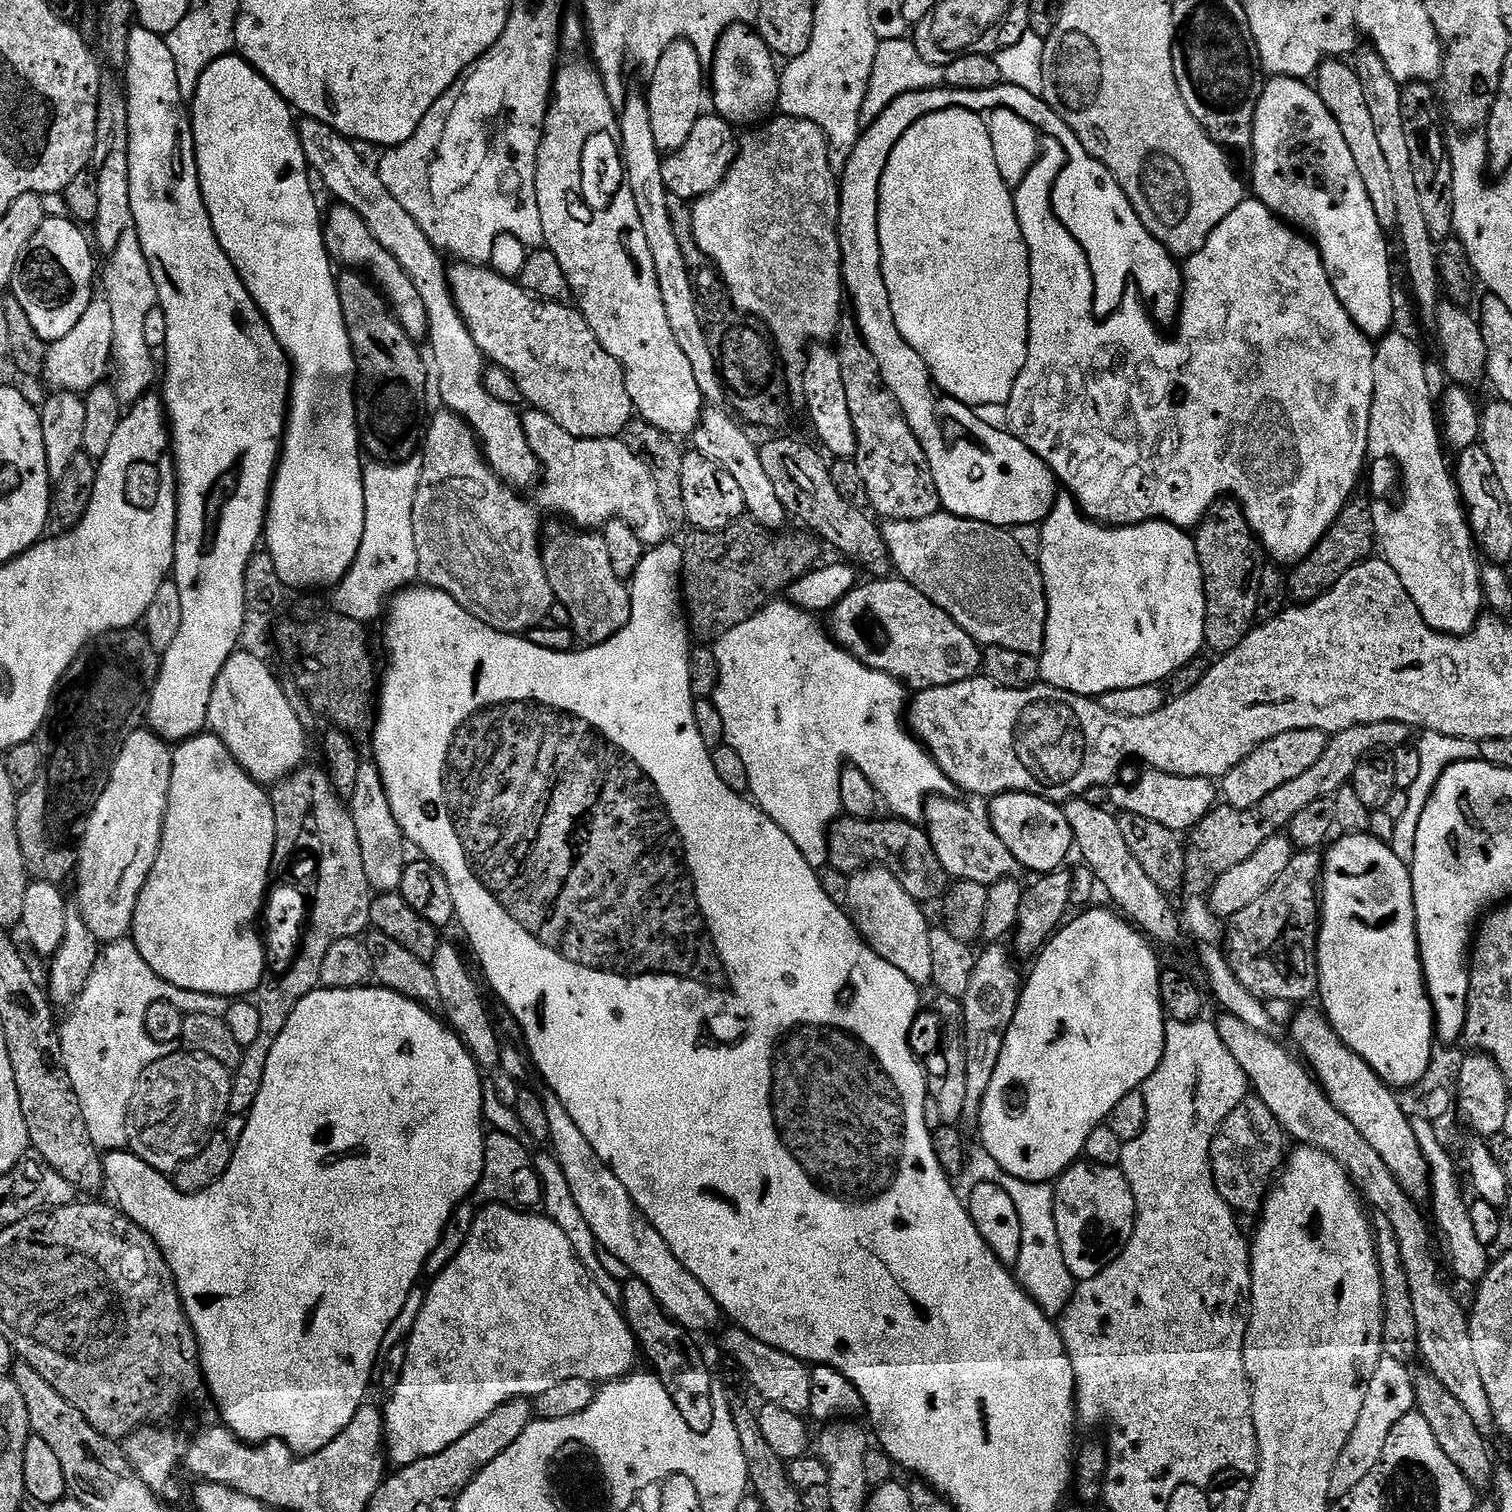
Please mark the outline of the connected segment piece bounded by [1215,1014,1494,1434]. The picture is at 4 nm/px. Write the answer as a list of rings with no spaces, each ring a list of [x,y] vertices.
[[[1229,1014],[1221,1015],[1221,1017],[1221,1020],[1215,1021],[1215,1025],[1222,1042],[1226,1042],[1226,1050],[1230,1050],[1230,1054],[1234,1054],[1234,1062],[1238,1062],[1238,1066],[1242,1066],[1251,1091],[1259,1100],[1266,1102],[1266,1106],[1270,1106],[1270,1114],[1274,1114],[1274,1118],[1278,1118],[1285,1133],[1291,1139],[1293,1136],[1301,1145],[1321,1148],[1326,1154],[1334,1157],[1348,1171],[1348,1178],[1355,1184],[1361,1197],[1371,1207],[1373,1204],[1376,1212],[1386,1214],[1390,1226],[1394,1226],[1394,1234],[1398,1234],[1398,1247],[1402,1250],[1402,1264],[1406,1266],[1406,1278],[1410,1281],[1410,1296],[1414,1301],[1414,1322],[1418,1322],[1419,1359],[1421,1361],[1424,1359],[1423,1367],[1431,1372],[1434,1378],[1438,1378],[1438,1382],[1442,1382],[1442,1386],[1446,1386],[1446,1390],[1450,1390],[1450,1394],[1454,1394],[1454,1398],[1458,1398],[1459,1404],[1469,1412],[1470,1418],[1474,1418],[1474,1426],[1478,1426],[1480,1432],[1491,1433],[1494,1425],[1490,1410],[1490,1397],[1486,1395],[1486,1389],[1482,1386],[1482,1377],[1474,1359],[1474,1342],[1470,1342],[1470,1330],[1468,1329],[1469,1313],[1452,1297],[1451,1290],[1444,1285],[1440,1264],[1436,1261],[1435,1254],[1432,1253],[1433,1233],[1430,1231],[1429,1223],[1427,1226],[1420,1214],[1419,1208],[1421,1207],[1398,1186],[1394,1174],[1390,1174],[1390,1166],[1386,1166],[1386,1162],[1382,1162],[1378,1150],[1374,1150],[1374,1146],[1370,1146],[1370,1142],[1366,1142],[1366,1138],[1362,1138],[1362,1134],[1358,1134],[1358,1130],[1354,1130],[1354,1122],[1350,1122],[1350,1118],[1343,1116],[1329,1102],[1328,1096],[1320,1089],[1315,1077],[1297,1060],[1295,1055],[1287,1056],[1275,1044],[1277,1041],[1273,1037],[1262,1034],[1258,1030],[1252,1030],[1250,1026],[1246,1026],[1246,1022]]]

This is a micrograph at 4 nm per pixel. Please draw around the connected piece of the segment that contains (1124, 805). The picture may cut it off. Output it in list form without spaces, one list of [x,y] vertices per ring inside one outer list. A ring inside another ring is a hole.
[[[1144,770],[1144,773],[1133,782],[1132,788],[1117,783],[1111,789],[1112,800],[1120,812],[1139,814],[1142,818],[1150,818],[1154,822],[1162,822],[1171,832],[1177,834],[1191,833],[1206,814],[1217,807],[1218,788],[1206,776],[1179,776],[1155,770]],[[1116,788],[1116,789],[1115,789]],[[1217,796],[1217,800],[1216,800]]]

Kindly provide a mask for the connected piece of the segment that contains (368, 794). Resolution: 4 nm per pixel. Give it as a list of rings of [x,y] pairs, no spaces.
[[[363,761],[358,770],[357,785],[348,797],[348,808],[354,818],[355,830],[362,851],[362,864],[365,867],[367,881],[375,893],[399,891],[404,867],[408,863],[407,843],[404,832],[398,826],[390,808],[389,796],[385,792],[381,774],[375,763]]]

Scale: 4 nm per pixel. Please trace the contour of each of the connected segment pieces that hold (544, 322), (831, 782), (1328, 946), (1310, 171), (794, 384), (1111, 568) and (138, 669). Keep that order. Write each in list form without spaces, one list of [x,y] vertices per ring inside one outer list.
[[[456,262],[453,265],[447,269],[448,285],[470,334],[474,334],[474,342],[478,342],[491,363],[502,366],[502,370],[506,370],[514,382],[518,382],[524,400],[532,403],[529,405],[535,411],[554,418],[562,430],[583,440],[619,437],[634,418],[624,371],[619,362],[598,342],[594,330],[590,330],[584,321],[584,315],[567,303],[531,296],[515,279],[500,276],[491,267],[467,262]]]
[[[769,602],[759,611],[754,613],[749,620],[734,626],[726,635],[715,641],[714,651],[717,660],[717,668],[720,671],[720,680],[714,693],[714,699],[718,706],[718,714],[722,714],[722,726],[724,727],[724,739],[734,750],[738,750],[742,757],[742,763],[746,765],[746,778],[748,779],[748,792],[751,799],[761,808],[766,815],[774,818],[782,831],[788,835],[790,842],[798,846],[798,854],[810,862],[810,866],[817,870],[828,864],[828,830],[832,823],[841,815],[840,795],[838,794],[838,782],[840,781],[840,769],[847,762],[862,770],[866,778],[874,786],[881,801],[886,805],[893,817],[909,822],[920,822],[924,818],[924,802],[929,796],[948,794],[953,791],[954,785],[950,778],[934,762],[934,758],[927,748],[912,735],[906,720],[906,696],[904,700],[905,685],[895,676],[887,676],[884,672],[874,670],[863,664],[858,658],[850,655],[845,648],[841,648],[831,635],[819,624],[817,617],[810,612],[803,612],[787,602]]]
[[[1344,834],[1336,845],[1327,849],[1322,860],[1322,891],[1320,892],[1320,935],[1316,938],[1316,957],[1318,958],[1318,978],[1320,979],[1319,1003],[1328,1018],[1328,1023],[1354,1050],[1356,1054],[1382,1078],[1382,1082],[1393,1090],[1408,1088],[1416,1084],[1428,1072],[1432,1064],[1432,1044],[1434,1045],[1434,1021],[1432,1019],[1432,1003],[1428,997],[1428,987],[1424,985],[1424,971],[1420,961],[1420,947],[1416,937],[1416,911],[1414,910],[1414,894],[1412,893],[1412,874],[1409,865],[1402,863],[1398,854],[1385,841],[1367,834]]]
[[[1277,76],[1265,83],[1254,118],[1250,159],[1250,188],[1256,191],[1253,192],[1255,199],[1261,200],[1281,220],[1311,237],[1326,266],[1330,286],[1334,286],[1334,294],[1338,294],[1338,302],[1346,306],[1346,314],[1350,314],[1358,330],[1373,342],[1393,331],[1396,300],[1392,297],[1392,260],[1388,257],[1388,240],[1384,237],[1386,229],[1378,222],[1378,214],[1374,214],[1370,194],[1366,194],[1366,185],[1358,175],[1358,166],[1346,146],[1346,138],[1342,138],[1338,122],[1334,122],[1334,114],[1326,110],[1326,102],[1322,102],[1311,83],[1287,76]]]
[[[777,115],[769,119],[763,126],[753,127],[745,136],[738,140],[736,161],[732,169],[724,175],[724,180],[714,190],[692,204],[692,221],[694,222],[694,238],[702,250],[712,260],[712,265],[724,281],[728,290],[728,298],[741,313],[757,316],[764,321],[768,331],[772,334],[774,347],[783,364],[783,374],[786,377],[786,388],[796,398],[804,394],[804,362],[809,348],[814,342],[828,342],[840,331],[840,318],[842,315],[842,298],[846,294],[844,287],[844,269],[840,263],[840,185],[838,183],[837,169],[832,167],[828,157],[828,140],[822,129],[812,121],[800,120],[798,117]]]
[[[1064,490],[1057,495],[1050,514],[1040,524],[1042,550],[1040,551],[1040,573],[1044,579],[1048,613],[1046,614],[1046,638],[1044,649],[1038,657],[1040,662],[1040,680],[1051,688],[1073,692],[1079,696],[1099,698],[1110,690],[1130,690],[1130,686],[1160,684],[1183,668],[1186,662],[1201,655],[1200,648],[1205,647],[1204,623],[1206,622],[1206,598],[1204,597],[1204,575],[1198,562],[1198,550],[1195,539],[1185,529],[1166,523],[1165,520],[1147,520],[1141,524],[1109,526],[1089,520],[1080,511],[1071,492]]]
[[[139,627],[124,628],[120,632],[107,632],[100,639],[93,640],[80,653],[79,658],[66,670],[66,674],[58,682],[56,692],[52,695],[52,705],[49,706],[44,724],[38,733],[38,743],[44,759],[42,770],[38,774],[38,782],[34,782],[34,786],[30,786],[30,790],[19,793],[20,801],[18,802],[18,842],[22,842],[22,858],[26,858],[29,873],[36,880],[45,880],[48,884],[60,886],[63,885],[62,882],[67,876],[69,879],[75,873],[80,841],[84,839],[84,830],[88,819],[92,817],[92,809],[96,806],[96,799],[102,795],[105,786],[108,785],[108,777],[112,774],[112,766],[120,751],[120,745],[126,742],[126,738],[130,738],[130,734],[138,731],[138,726],[145,723],[148,714],[148,703],[152,697],[156,680],[160,677],[161,659],[161,653],[156,652],[154,646],[150,646],[148,636],[143,630]]]

